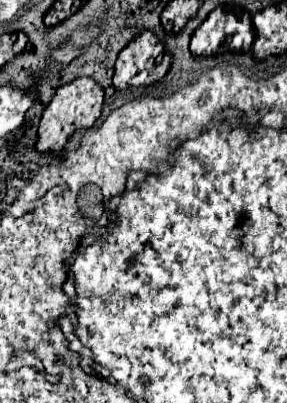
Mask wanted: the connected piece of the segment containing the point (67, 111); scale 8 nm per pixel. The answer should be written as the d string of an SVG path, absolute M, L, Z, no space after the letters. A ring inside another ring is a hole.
M78 78L78 80L70 82L68 86L60 86L56 90L52 102L44 108L40 128L38 128L36 150L42 154L46 154L46 152L60 154L76 130L82 130L82 128L88 130L94 126L94 122L100 118L102 100L104 100L104 92L92 78Z

